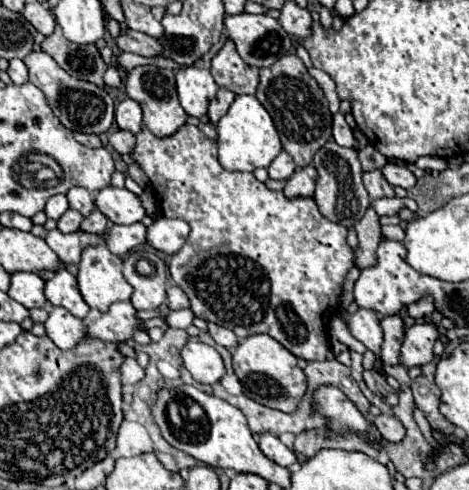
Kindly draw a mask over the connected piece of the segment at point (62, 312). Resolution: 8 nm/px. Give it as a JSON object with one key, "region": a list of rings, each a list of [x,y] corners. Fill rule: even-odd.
{"region":[[[54,307],[44,321],[46,335],[60,349],[74,349],[78,339],[82,339],[82,319],[74,319],[64,307]]]}

